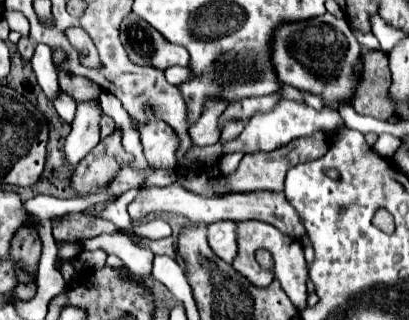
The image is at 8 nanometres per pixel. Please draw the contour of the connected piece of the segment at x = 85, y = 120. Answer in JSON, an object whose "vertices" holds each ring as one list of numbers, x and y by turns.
{"vertices":[[97,100,81,102,77,106,77,116,71,124,71,132,65,140,65,154,69,164,81,162,99,144,99,120,101,106]]}

